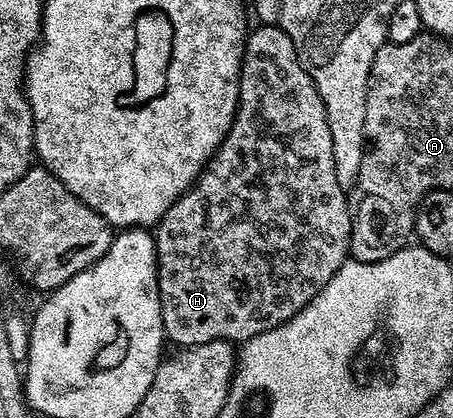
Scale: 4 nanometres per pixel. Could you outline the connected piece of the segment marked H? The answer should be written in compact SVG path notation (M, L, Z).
M276 23L261 24L254 32L252 29L245 38L245 58L241 61L241 99L237 101L237 117L233 120L224 142L213 153L212 160L205 165L193 187L169 207L167 214L163 214L163 218L155 226L157 285L161 321L168 343L177 344L173 346L192 346L216 340L244 342L287 323L292 316L304 310L325 289L327 282L331 282L333 275L345 265L349 256L352 221L351 204L347 199L346 189L341 188L339 178L335 178L331 126L327 122L323 98L319 98L315 82L307 74L307 70L303 70L291 38L287 38L287 34Z

